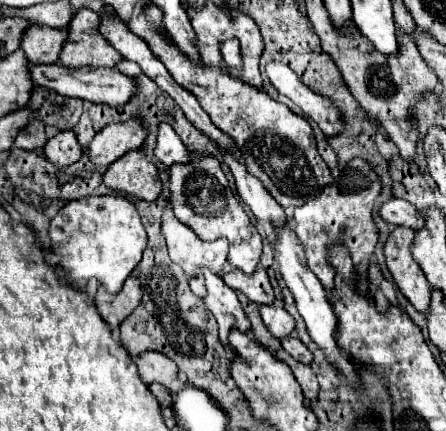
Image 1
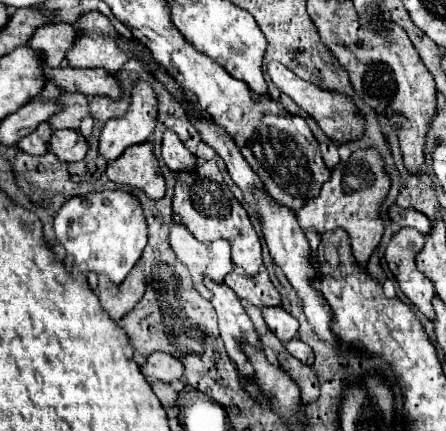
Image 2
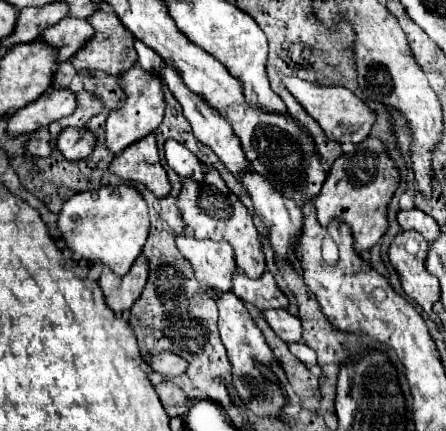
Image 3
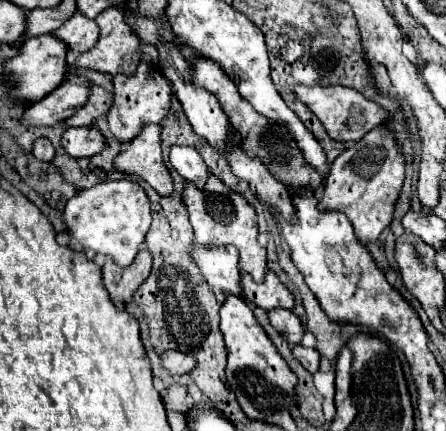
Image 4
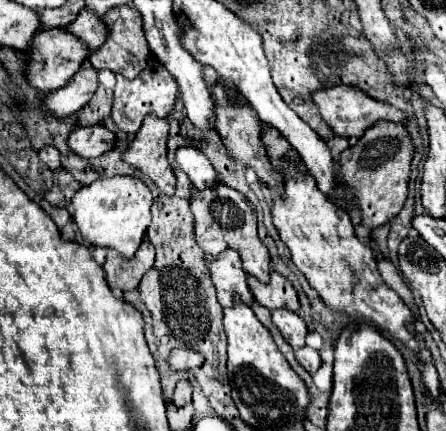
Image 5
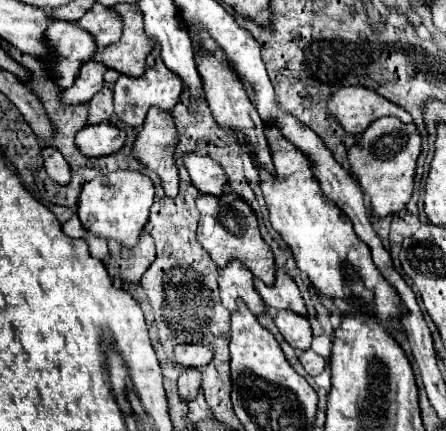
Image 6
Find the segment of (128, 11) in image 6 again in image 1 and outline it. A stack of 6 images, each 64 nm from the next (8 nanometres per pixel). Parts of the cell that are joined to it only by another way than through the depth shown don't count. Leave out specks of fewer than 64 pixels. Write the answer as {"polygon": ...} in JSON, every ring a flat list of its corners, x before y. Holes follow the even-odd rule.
{"polygon":[[80,10,74,14,70,26,70,36,62,48,60,64,68,68,114,68,124,60,110,44,100,36,100,16,92,10]]}

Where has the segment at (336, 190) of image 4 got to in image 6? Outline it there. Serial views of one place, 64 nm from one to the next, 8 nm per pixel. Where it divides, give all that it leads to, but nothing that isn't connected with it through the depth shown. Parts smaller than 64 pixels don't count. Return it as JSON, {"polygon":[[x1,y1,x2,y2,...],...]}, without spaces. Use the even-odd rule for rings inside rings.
{"polygon":[[378,118,370,128,360,136,362,144,356,144,348,152,348,160,356,182,362,192,370,198,372,212,380,218,394,214,406,206,414,190,416,160,422,150,422,136,416,124,404,124,398,118]]}

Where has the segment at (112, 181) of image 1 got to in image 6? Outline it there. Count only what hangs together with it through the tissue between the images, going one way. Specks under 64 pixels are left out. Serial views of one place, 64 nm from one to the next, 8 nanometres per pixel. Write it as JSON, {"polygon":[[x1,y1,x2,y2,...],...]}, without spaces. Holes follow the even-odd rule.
{"polygon":[[150,108,144,130,138,134,134,146,134,156,162,178,164,192,170,198,178,194,178,166,174,160,178,138,180,134,174,126,172,112]]}

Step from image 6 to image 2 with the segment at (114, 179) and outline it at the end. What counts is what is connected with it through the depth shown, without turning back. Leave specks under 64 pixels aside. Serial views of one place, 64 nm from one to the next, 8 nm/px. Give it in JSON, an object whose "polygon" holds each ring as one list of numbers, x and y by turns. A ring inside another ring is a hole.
{"polygon":[[102,190,70,198,54,218,54,232,78,268,106,274,114,284,120,284,140,260,148,228,138,198,122,190]]}

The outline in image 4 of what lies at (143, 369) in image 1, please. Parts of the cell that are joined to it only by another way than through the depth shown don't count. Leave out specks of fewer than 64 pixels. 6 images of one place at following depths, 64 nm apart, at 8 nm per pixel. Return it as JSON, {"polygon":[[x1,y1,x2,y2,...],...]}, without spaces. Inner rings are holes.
{"polygon":[[168,350,162,354,162,364,170,374,186,374,192,372,192,368,196,368,196,358,184,352]]}

